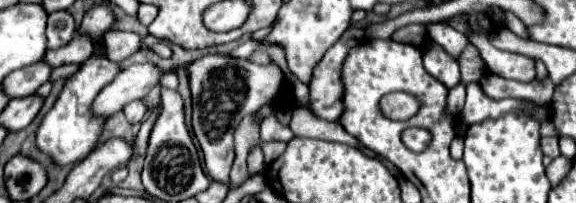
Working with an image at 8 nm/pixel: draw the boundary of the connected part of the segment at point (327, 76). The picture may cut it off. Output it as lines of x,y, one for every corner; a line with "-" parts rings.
348,28
340,40
322,56
322,60
314,66
310,80
310,100
306,108
322,120
336,122
342,114
342,82
340,68
348,54
348,50
360,40
366,40
364,28

